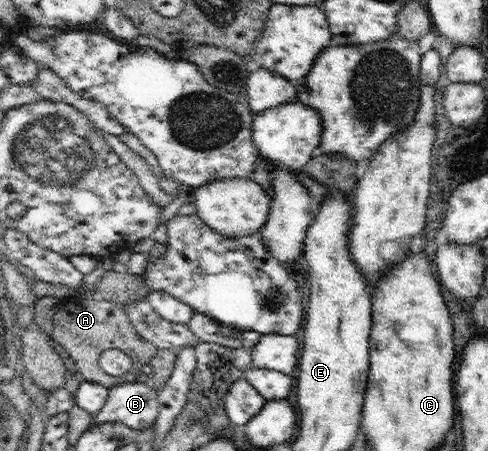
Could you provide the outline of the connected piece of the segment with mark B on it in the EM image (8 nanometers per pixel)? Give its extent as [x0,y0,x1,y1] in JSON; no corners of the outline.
[91,382,158,431]

